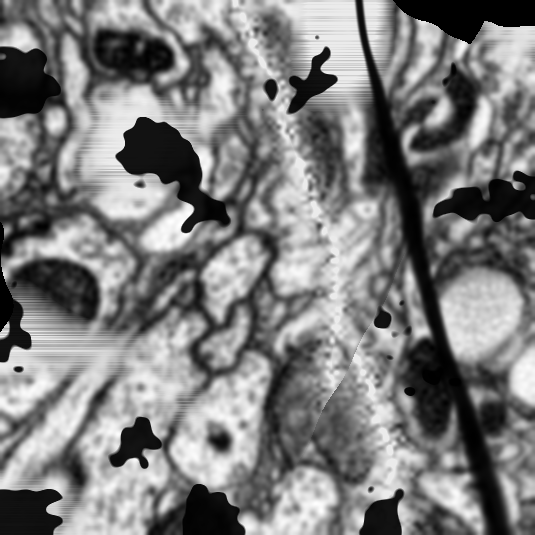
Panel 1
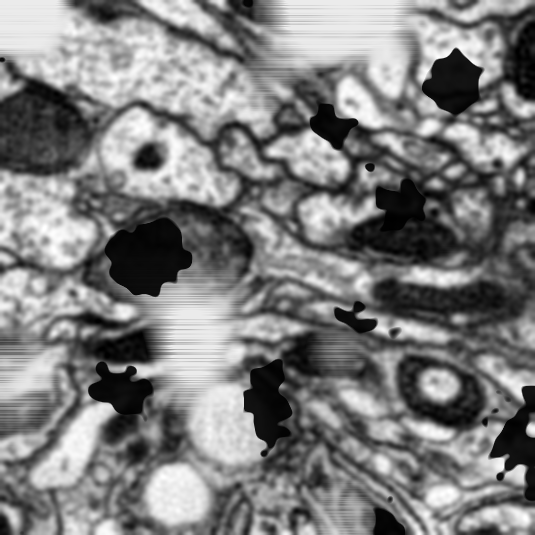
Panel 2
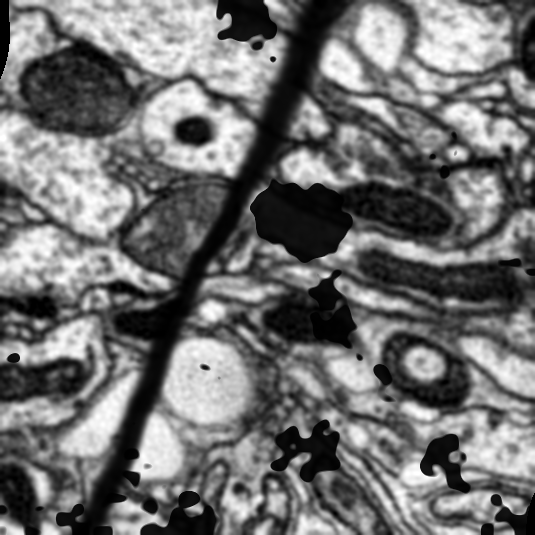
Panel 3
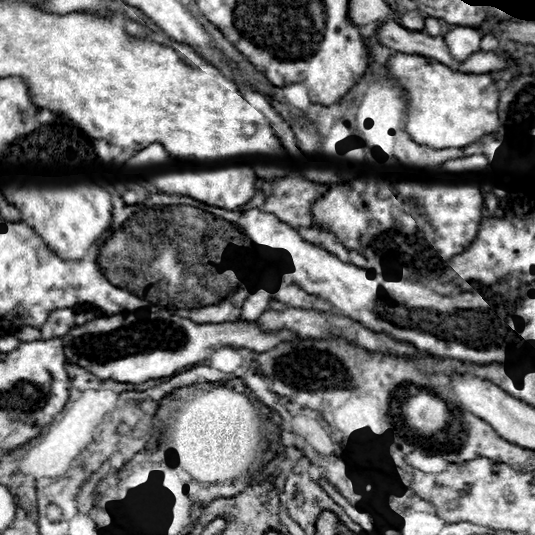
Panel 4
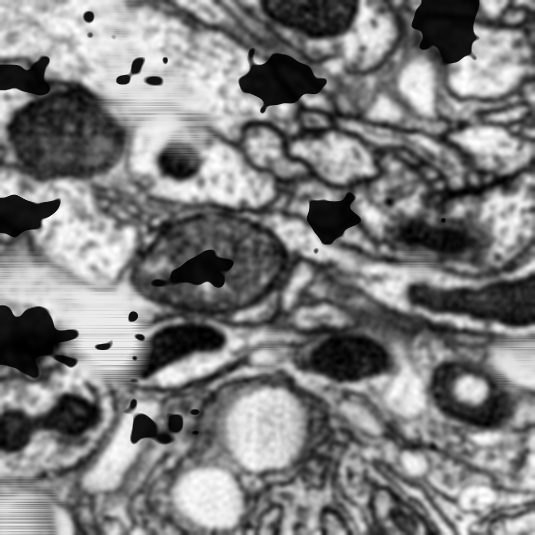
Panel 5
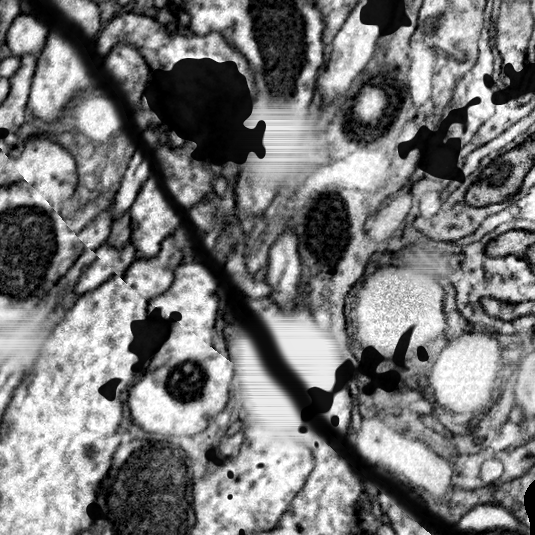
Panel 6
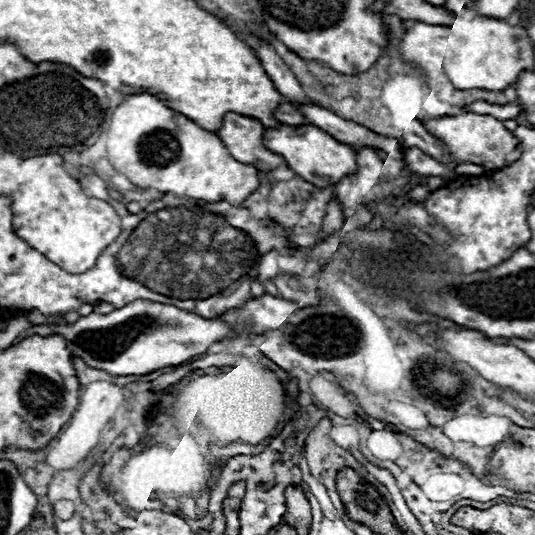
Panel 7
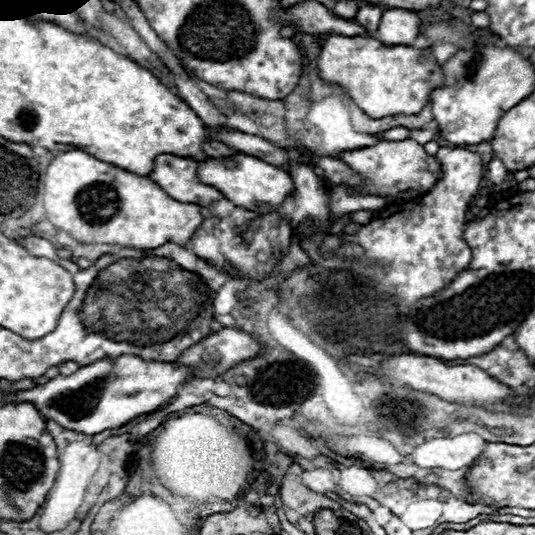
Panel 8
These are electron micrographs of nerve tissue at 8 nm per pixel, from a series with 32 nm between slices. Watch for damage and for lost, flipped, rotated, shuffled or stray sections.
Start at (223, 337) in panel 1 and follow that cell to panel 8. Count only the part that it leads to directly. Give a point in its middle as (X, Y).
(178, 176)

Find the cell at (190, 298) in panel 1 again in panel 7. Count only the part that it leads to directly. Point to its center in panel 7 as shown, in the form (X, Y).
(288, 115)

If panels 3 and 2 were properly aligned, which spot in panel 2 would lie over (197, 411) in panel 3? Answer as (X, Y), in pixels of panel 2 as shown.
(221, 454)

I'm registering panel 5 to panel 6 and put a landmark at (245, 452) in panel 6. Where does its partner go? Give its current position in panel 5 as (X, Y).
(110, 223)

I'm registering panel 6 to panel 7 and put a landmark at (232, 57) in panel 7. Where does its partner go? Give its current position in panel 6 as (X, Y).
(84, 322)

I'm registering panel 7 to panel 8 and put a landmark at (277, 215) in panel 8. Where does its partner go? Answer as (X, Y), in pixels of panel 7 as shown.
(333, 189)

